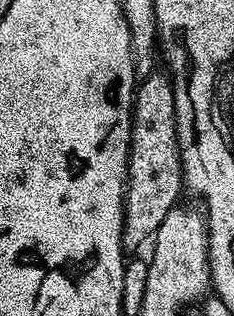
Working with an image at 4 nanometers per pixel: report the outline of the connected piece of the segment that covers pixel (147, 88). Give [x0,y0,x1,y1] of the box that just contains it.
[121,72,185,251]

